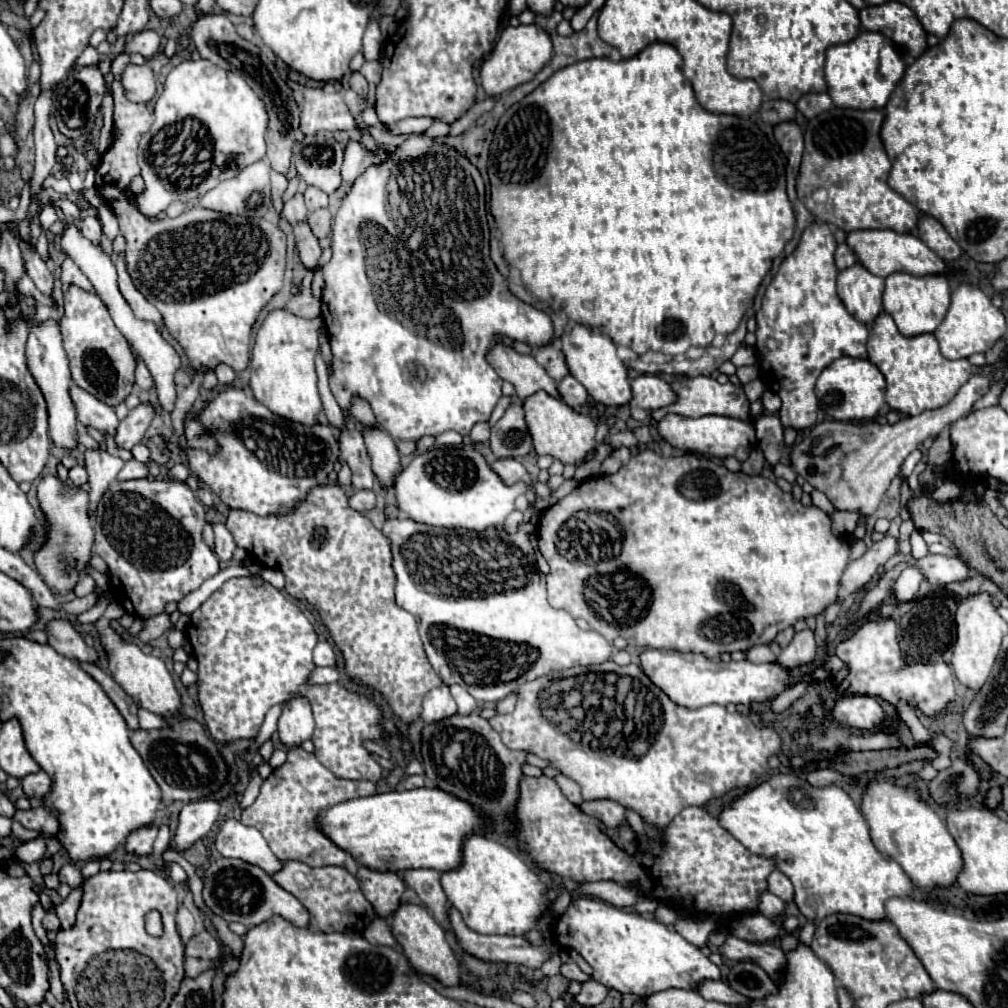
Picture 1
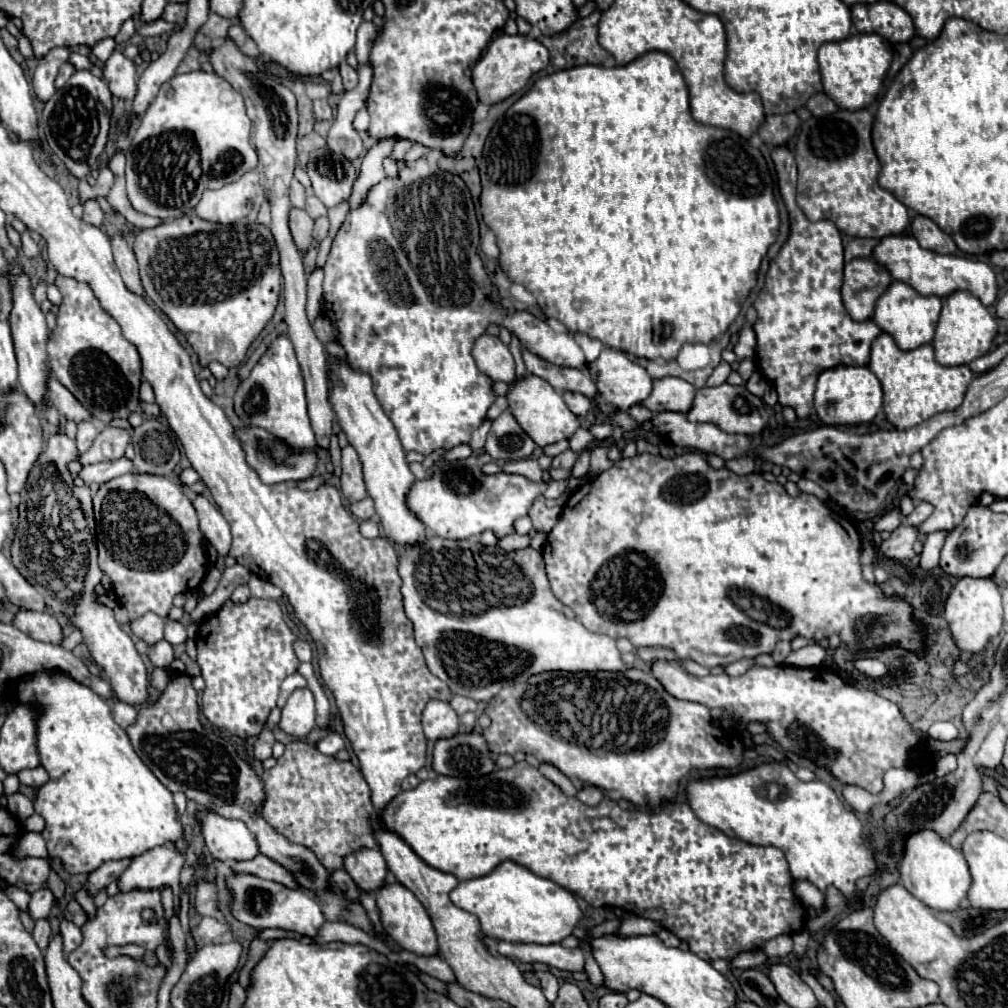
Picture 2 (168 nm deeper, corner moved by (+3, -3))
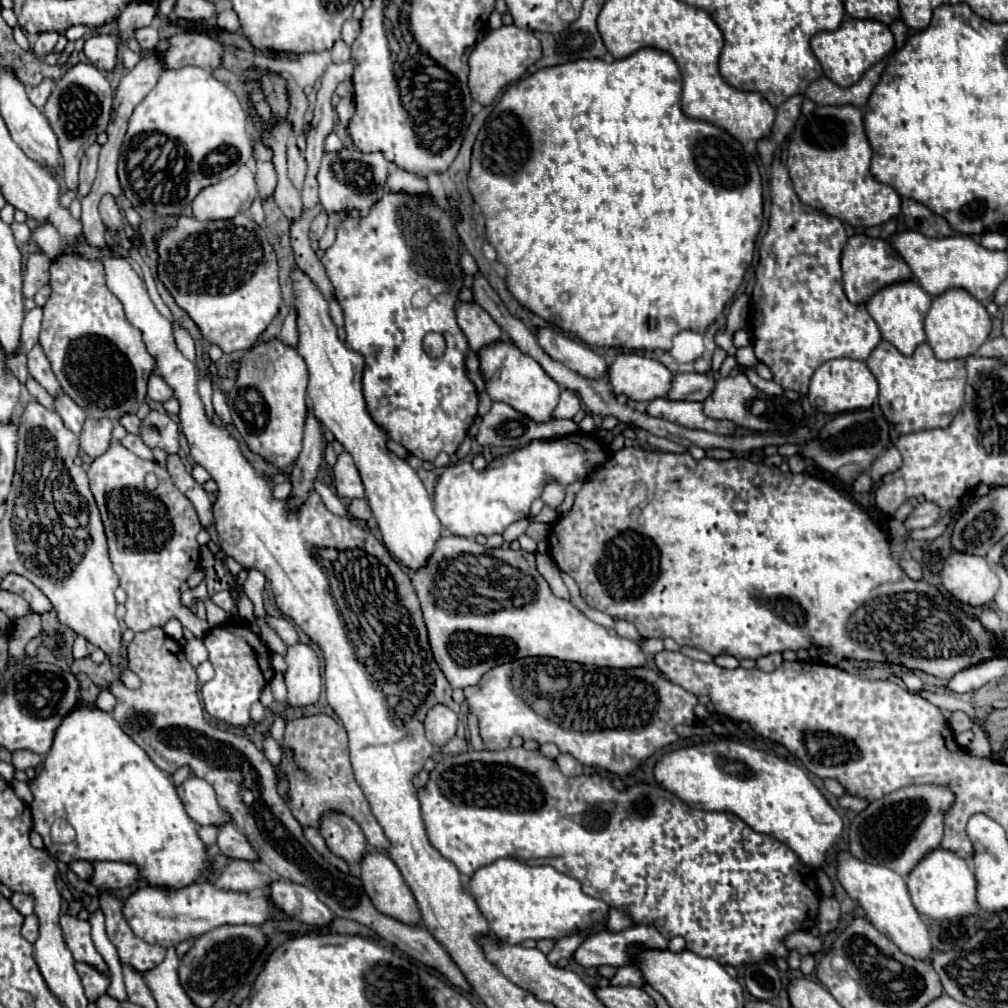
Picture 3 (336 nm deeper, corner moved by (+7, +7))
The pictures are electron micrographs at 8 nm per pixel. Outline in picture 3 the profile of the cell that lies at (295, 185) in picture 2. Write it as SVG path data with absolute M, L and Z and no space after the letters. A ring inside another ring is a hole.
M295 143L287 145L287 165L289 165L289 179L291 179L291 183L297 189L301 189L305 173L307 173L307 163L305 163L305 157L295 147Z

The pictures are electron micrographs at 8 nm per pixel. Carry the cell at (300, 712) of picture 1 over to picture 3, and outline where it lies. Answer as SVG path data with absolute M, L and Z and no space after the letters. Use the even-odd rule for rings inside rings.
M303 643L289 647L285 657L289 669L285 673L287 701L291 707L315 705L321 693L321 673L317 653Z

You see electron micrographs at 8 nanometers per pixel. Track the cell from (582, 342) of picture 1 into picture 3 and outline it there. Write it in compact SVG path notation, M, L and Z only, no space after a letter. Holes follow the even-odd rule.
M619 353L607 371L613 393L627 395L633 401L653 401L665 397L673 373L655 359L635 353Z

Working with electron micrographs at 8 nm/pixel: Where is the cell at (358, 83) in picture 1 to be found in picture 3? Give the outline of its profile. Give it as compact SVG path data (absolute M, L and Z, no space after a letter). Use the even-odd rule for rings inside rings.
M337 41L331 49L331 57L333 57L333 63L343 63L351 57L351 49L343 41Z

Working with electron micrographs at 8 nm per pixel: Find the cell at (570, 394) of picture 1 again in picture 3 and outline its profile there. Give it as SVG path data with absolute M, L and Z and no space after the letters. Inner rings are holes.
M565 389L565 391L561 391L561 399L559 399L559 405L557 405L553 417L555 419L571 419L579 409L581 409L579 395L575 391Z

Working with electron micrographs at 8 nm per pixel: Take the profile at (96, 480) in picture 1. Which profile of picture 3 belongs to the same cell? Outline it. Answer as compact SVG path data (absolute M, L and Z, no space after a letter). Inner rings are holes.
M69 395L57 397L57 399L55 399L55 409L57 409L57 413L61 415L65 427L69 427L73 433L79 435L85 419L87 419L87 413L85 413Z

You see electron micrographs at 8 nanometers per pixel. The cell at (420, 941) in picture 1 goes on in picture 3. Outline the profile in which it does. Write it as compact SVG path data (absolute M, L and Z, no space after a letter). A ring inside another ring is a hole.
M367 853L361 861L361 881L377 911L383 911L383 915L391 915L391 919L399 919L401 923L411 923L411 925L421 923L421 911L417 907L417 901L415 901L409 885L405 883L403 875L399 873L397 865L389 859L389 855Z

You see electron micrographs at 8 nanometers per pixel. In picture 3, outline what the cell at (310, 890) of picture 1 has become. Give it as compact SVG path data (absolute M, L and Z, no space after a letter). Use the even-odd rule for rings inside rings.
M225 823L223 827L219 827L217 845L221 853L231 859L241 859L241 861L251 861L251 863L259 859L251 843L247 843L247 837L241 831L237 831L233 823Z

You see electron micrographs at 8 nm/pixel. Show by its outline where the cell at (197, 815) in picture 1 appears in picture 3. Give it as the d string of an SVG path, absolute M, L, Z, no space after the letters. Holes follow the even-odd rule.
M97 861L93 863L95 875L91 883L101 889L123 889L141 879L141 871L137 865L131 863L119 863L119 861Z

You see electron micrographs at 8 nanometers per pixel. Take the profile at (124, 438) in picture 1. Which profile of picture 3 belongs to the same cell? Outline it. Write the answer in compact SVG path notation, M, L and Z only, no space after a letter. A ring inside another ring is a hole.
M87 419L83 425L83 431L79 435L81 439L81 449L89 455L89 457L99 457L107 451L107 447L111 445L113 439L113 421L111 419Z

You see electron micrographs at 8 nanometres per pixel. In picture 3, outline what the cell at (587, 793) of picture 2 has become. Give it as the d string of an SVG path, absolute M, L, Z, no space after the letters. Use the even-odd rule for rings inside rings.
M567 753L559 755L557 765L559 765L559 769L563 771L563 775L583 775L583 765L581 765L579 761L575 761L575 759L573 759L571 755L567 755Z

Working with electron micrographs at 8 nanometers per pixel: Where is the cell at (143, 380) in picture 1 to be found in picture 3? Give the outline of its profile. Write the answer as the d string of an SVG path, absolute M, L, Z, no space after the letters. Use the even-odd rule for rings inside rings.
M155 371L149 375L147 397L159 403L164 403L167 399L173 397L173 391L167 387L167 383L163 383L163 379Z

